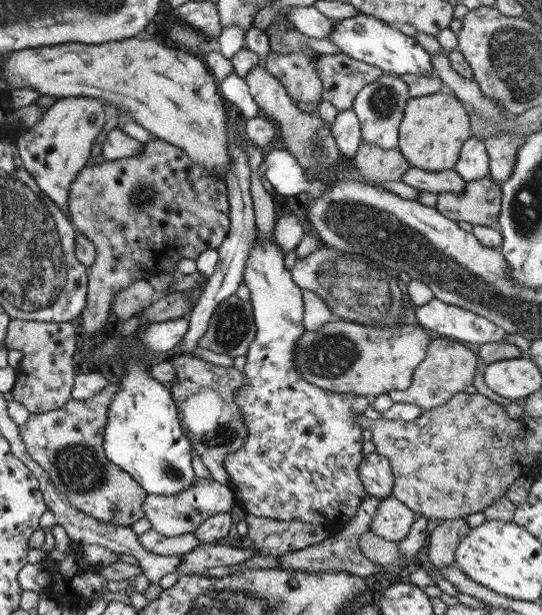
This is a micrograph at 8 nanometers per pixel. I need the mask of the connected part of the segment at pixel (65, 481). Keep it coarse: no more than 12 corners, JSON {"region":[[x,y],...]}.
{"region":[[118,384],[19,426],[78,510],[131,526],[147,491],[105,454]]}

